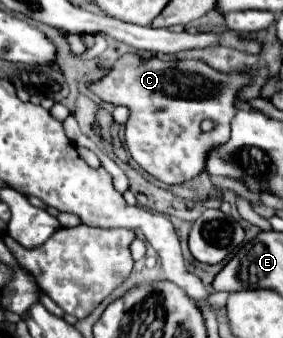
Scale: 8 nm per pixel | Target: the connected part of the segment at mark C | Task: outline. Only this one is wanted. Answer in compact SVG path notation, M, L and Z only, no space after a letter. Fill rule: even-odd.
M125 54L121 60L117 60L117 64L111 68L111 72L103 80L91 84L91 90L97 96L101 96L101 100L105 100L105 102L111 102L115 106L123 104L123 106L131 108L125 140L127 140L127 148L129 148L133 160L143 170L147 170L151 176L155 176L157 180L161 180L165 184L179 184L179 182L191 180L193 176L197 176L199 172L205 170L205 156L207 156L207 150L211 150L211 146L227 142L229 122L235 116L233 102L243 84L247 84L247 76L223 74L203 62L195 62L195 60L163 62L159 58L143 60L137 54ZM205 118L213 118L215 130L201 132L199 124Z

